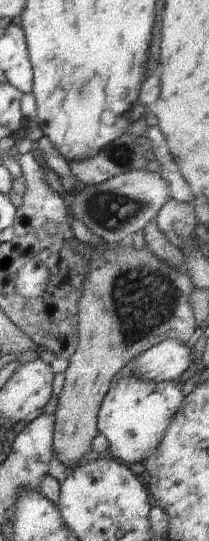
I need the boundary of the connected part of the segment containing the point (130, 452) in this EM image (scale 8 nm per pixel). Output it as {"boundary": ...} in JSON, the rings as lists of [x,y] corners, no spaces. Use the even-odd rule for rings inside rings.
{"boundary":[[[133,360],[127,362],[110,383],[111,388],[105,394],[97,416],[98,434],[107,438],[116,460],[139,470],[143,460],[159,448],[171,420],[183,404],[189,385],[183,385],[179,379],[143,382],[143,378],[135,378],[133,374]]]}

